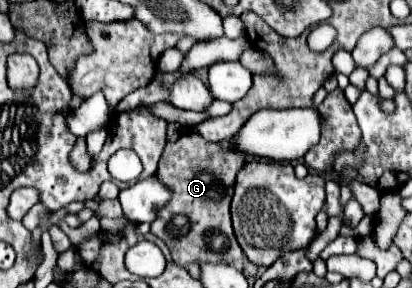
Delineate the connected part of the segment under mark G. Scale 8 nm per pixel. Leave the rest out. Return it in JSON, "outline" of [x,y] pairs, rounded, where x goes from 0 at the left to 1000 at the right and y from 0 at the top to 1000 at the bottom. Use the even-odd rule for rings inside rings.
{"outline":[[[466,458],[437,472],[422,500],[398,514],[383,569],[383,618],[417,660],[417,694],[408,715],[398,715],[383,736],[383,757],[364,778],[364,806],[388,833],[398,833],[427,917],[447,924],[456,910],[500,910],[500,903],[544,910],[544,917],[563,917],[573,903],[597,910],[592,875],[568,826],[558,771],[558,694],[568,674],[568,618],[587,576],[592,576],[592,535],[563,521],[558,493],[519,500]]]}

